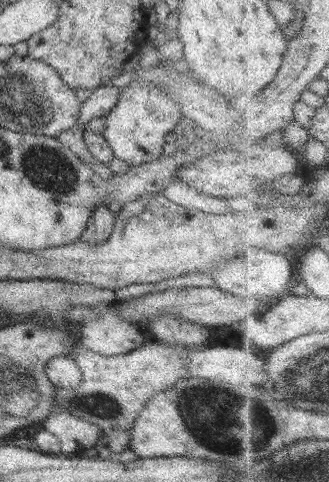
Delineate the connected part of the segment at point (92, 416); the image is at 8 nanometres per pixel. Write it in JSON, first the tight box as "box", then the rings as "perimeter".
{"box":[49,341,191,437],"perimeter":[[[154,341],[145,342],[126,353],[105,356],[80,345],[67,356],[80,368],[82,377],[79,386],[71,389],[54,387],[53,407],[49,416],[55,412],[67,412],[71,416],[96,424],[101,435],[107,437],[120,428],[129,437],[132,422],[144,405],[157,395],[157,392],[171,389],[177,381],[188,377],[188,349],[191,347]]]}

